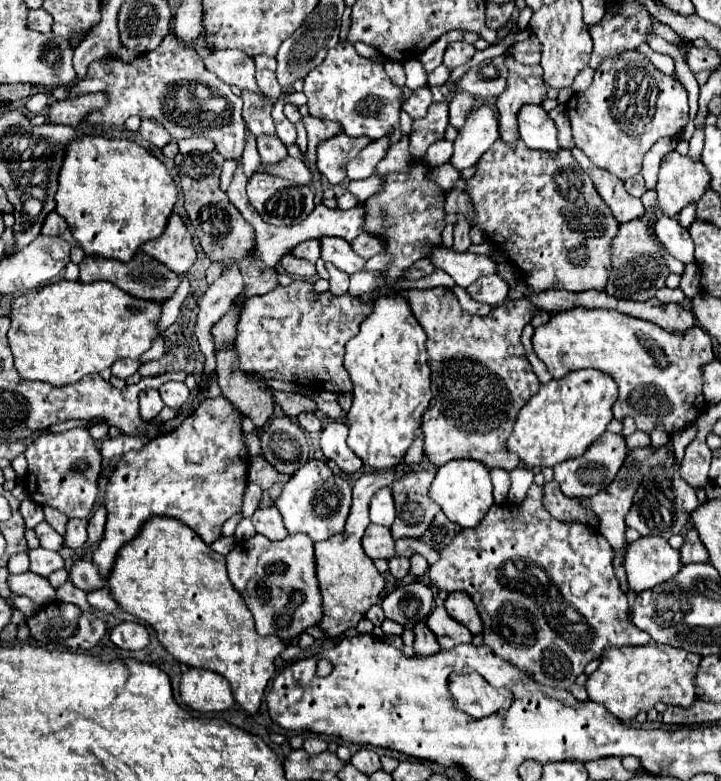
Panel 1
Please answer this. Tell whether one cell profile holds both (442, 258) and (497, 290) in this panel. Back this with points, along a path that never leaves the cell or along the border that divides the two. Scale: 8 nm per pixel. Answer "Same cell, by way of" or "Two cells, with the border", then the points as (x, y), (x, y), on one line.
Two cells, with the border (466, 288), (469, 285), (471, 285), (472, 282), (477, 281), (479, 277), (497, 274)

